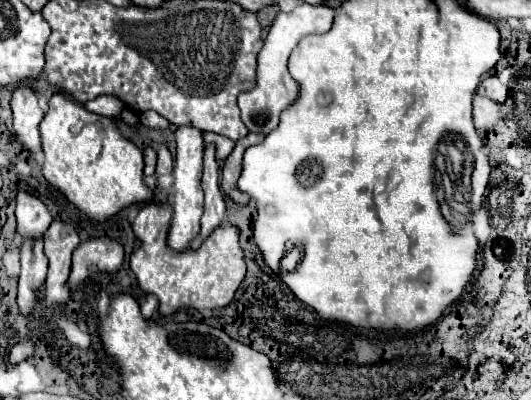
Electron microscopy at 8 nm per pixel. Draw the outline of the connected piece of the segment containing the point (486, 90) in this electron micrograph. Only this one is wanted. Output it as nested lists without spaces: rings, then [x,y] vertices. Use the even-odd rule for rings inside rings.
[[[489,77],[489,79],[481,81],[477,93],[483,95],[483,97],[489,97],[491,101],[503,103],[507,99],[507,85],[503,85],[497,77]]]

